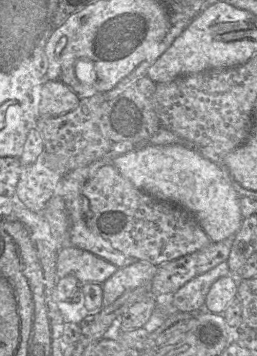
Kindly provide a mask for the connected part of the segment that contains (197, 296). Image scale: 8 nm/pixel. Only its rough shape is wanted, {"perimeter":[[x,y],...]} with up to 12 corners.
{"perimeter":[[227,261],[173,294],[173,310],[198,313],[212,284],[230,275]]}

